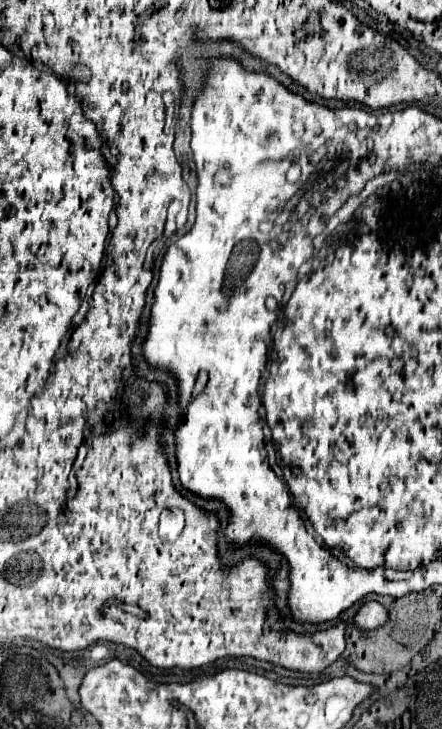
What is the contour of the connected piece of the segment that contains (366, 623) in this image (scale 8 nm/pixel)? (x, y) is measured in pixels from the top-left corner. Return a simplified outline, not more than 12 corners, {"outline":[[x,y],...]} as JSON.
{"outline":[[364,603],[350,627],[374,631],[388,623],[386,607]]}

